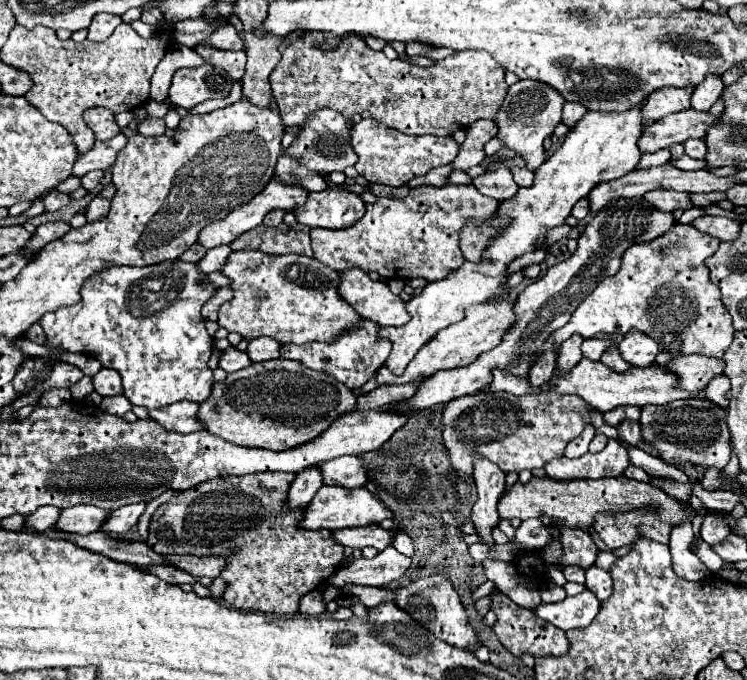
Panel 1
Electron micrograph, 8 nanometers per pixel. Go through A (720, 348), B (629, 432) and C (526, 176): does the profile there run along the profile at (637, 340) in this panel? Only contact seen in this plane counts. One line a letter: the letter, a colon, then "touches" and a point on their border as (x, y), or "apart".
A: touches (648, 335)
B: apart
C: apart

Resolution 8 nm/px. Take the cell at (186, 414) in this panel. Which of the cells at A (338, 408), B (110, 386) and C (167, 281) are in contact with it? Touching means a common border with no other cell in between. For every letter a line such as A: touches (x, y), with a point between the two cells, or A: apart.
A: touches (196, 417)
B: apart
C: touches (175, 402)

